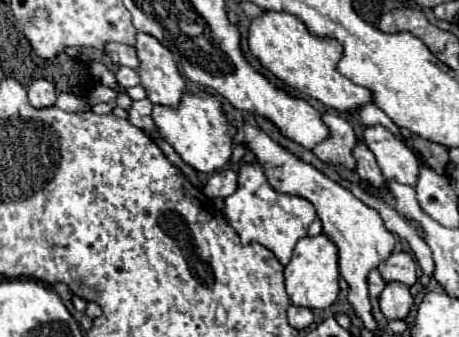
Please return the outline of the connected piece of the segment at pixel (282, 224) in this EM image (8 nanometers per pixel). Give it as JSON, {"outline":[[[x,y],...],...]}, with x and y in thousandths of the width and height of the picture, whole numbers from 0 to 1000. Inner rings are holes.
{"outline":[[[560,481],[534,487],[521,499],[521,552],[503,582],[490,588],[486,635],[490,635],[495,659],[516,682],[529,724],[542,724],[542,718],[573,724],[603,760],[603,772],[617,789],[630,777],[647,712],[669,700],[673,665],[691,647],[686,617],[673,593],[664,593],[656,582],[625,582],[625,576],[599,570],[586,552],[586,540]]]}

